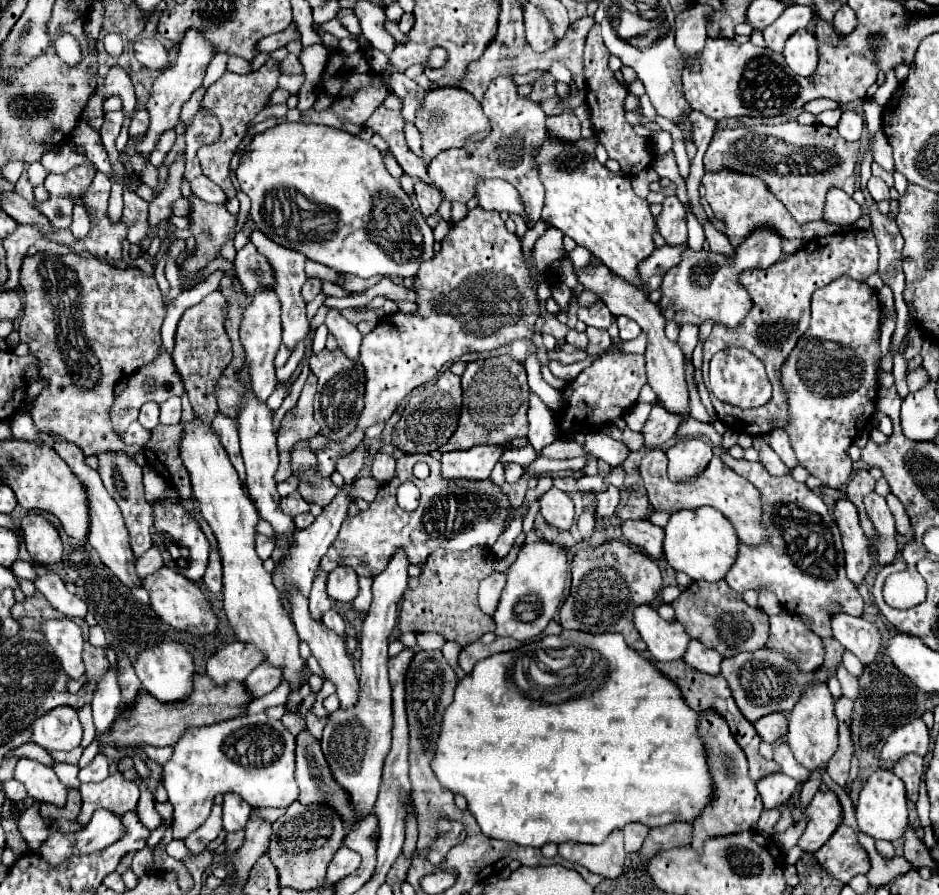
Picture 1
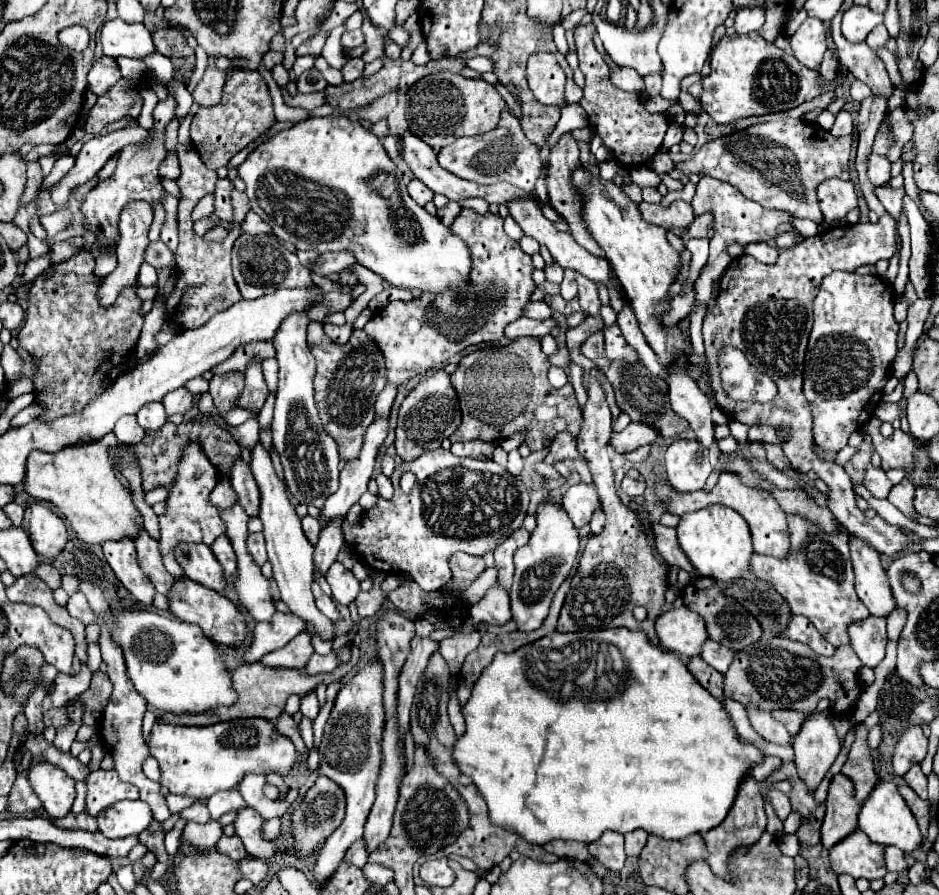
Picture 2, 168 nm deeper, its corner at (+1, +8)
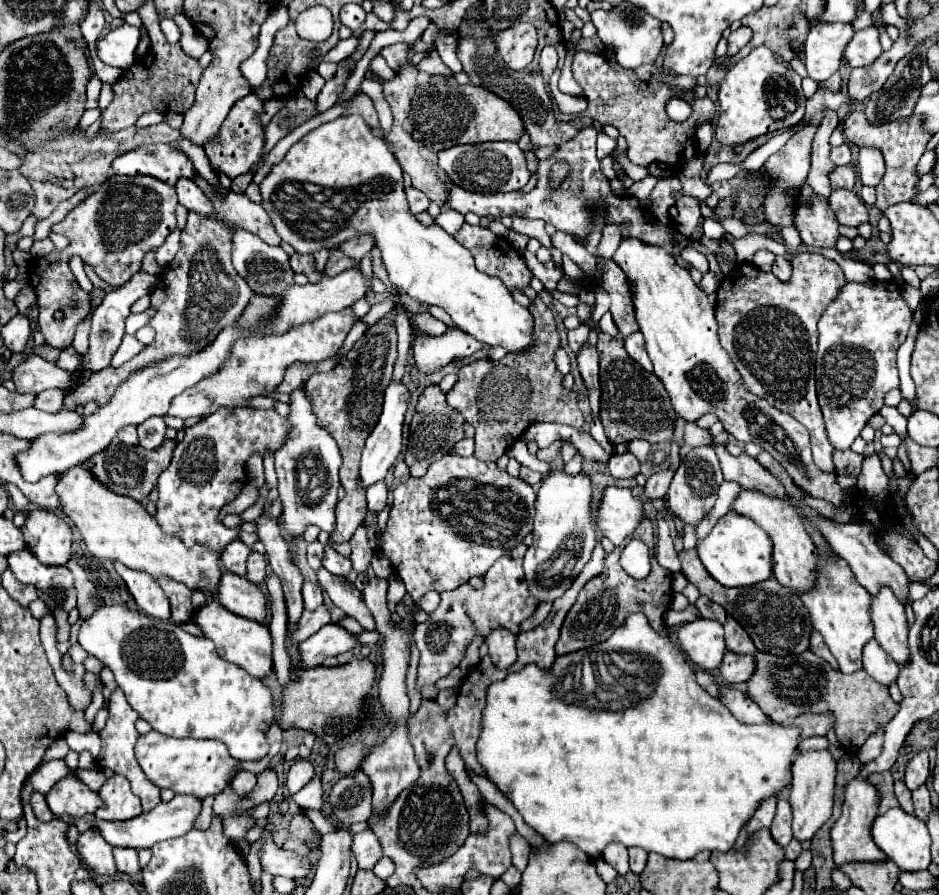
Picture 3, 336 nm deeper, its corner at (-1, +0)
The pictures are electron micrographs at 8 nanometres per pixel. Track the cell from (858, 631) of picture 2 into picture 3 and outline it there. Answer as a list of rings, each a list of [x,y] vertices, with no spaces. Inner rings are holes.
[[[871,640],[863,648],[863,668],[867,670],[869,676],[873,676],[879,684],[885,686],[899,678],[897,662],[889,654],[883,654],[883,648],[875,640]]]

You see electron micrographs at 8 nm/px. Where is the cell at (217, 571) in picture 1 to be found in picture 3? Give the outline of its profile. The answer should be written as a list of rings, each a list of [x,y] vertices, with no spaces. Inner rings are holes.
[[[233,540],[231,544],[225,546],[225,550],[221,554],[221,564],[229,572],[233,572],[237,576],[245,576],[245,562],[251,552],[253,550],[249,546],[245,546],[241,540]]]

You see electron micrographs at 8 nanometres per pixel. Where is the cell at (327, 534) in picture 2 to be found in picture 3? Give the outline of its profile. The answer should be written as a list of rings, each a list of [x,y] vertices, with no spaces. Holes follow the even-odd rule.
[[[387,314],[375,326],[365,330],[365,334],[355,342],[355,346],[349,350],[349,354],[341,364],[337,364],[329,372],[313,374],[305,384],[305,394],[313,404],[313,414],[317,416],[317,424],[333,436],[343,458],[339,476],[341,476],[341,486],[345,488],[345,498],[339,500],[335,508],[337,528],[331,534],[333,542],[349,542],[357,526],[361,526],[365,520],[367,500],[365,500],[365,490],[359,482],[359,458],[365,440],[369,438],[371,430],[379,420],[383,406],[383,392],[391,382],[395,360],[397,360],[395,320],[391,314]]]

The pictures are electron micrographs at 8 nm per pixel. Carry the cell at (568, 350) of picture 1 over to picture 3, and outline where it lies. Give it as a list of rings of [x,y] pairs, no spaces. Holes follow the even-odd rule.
[[[599,334],[597,342],[599,364],[601,364],[601,422],[611,444],[631,442],[643,438],[651,444],[665,442],[673,438],[675,410],[667,402],[667,392],[655,374],[643,370],[639,364],[633,366],[633,360],[625,352],[623,338],[611,338],[609,334]]]

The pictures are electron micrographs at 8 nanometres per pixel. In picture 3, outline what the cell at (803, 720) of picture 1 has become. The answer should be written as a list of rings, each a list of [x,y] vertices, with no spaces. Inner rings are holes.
[[[801,752],[793,760],[793,780],[789,790],[789,802],[793,808],[793,838],[799,842],[811,840],[815,832],[831,818],[833,806],[833,782],[835,782],[835,760],[823,752]]]

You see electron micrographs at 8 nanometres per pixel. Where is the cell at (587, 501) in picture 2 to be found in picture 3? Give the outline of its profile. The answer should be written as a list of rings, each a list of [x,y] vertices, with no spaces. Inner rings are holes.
[[[607,488],[597,512],[597,528],[615,546],[621,546],[643,520],[643,504],[627,488]]]

